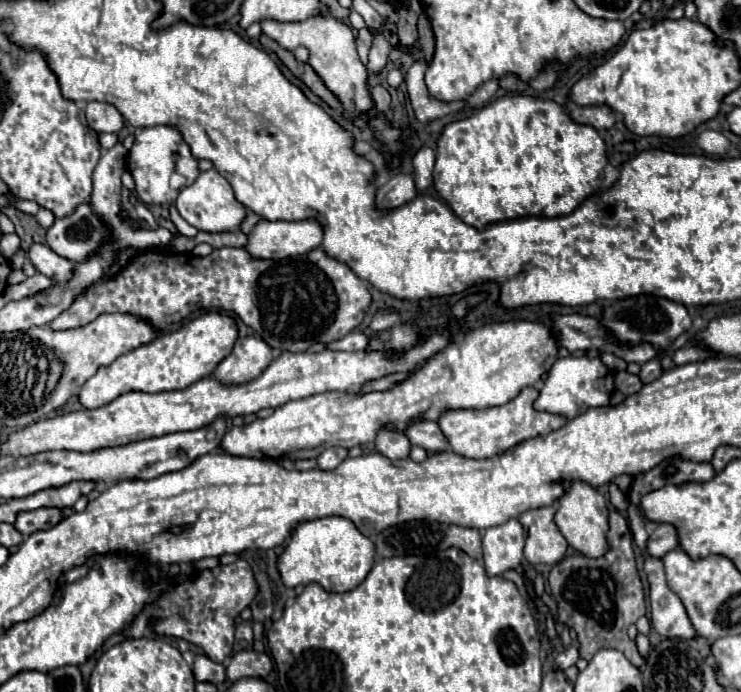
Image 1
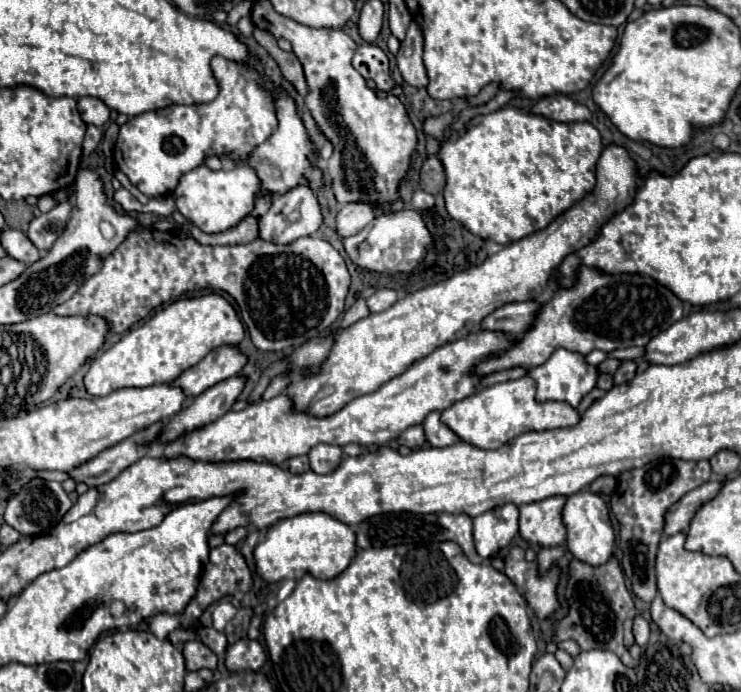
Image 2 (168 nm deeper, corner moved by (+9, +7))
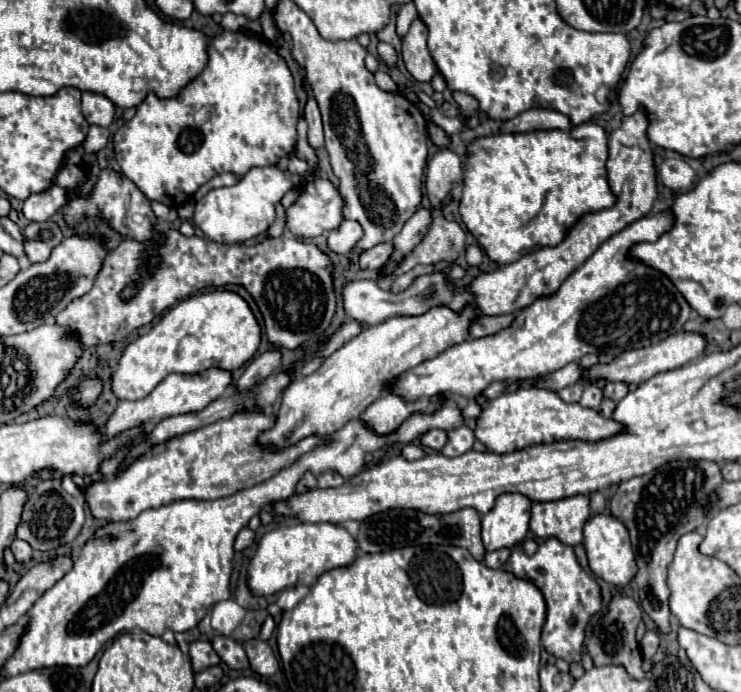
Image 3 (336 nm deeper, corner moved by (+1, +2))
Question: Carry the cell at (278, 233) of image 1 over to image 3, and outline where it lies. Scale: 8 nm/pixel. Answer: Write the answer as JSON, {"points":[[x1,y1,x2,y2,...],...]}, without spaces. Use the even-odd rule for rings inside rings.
{"points":[[314,178,286,210,286,228,296,238,320,236,322,232,330,232,342,224,342,208,344,200,338,188,330,180]]}

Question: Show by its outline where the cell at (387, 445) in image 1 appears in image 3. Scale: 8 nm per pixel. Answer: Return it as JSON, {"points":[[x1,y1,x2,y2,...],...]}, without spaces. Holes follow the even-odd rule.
{"points":[[430,430,420,438,424,448,430,450,442,450,442,446,448,442,448,432,446,430]]}

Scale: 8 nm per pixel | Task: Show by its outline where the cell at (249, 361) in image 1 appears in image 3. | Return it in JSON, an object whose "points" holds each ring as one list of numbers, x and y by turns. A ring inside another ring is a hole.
{"points":[[210,368,206,372,194,374,194,376,182,376,182,374,170,374,166,380,162,380,146,398,130,402,130,400,120,400,114,414,108,418,104,430,102,430,102,440,116,438,118,434,130,430,130,428,140,428,146,424,158,424,164,418,178,416,178,414,188,414,188,412,198,412,206,408,212,400,220,398,226,388,230,386,232,376,230,372,222,372,218,368]]}

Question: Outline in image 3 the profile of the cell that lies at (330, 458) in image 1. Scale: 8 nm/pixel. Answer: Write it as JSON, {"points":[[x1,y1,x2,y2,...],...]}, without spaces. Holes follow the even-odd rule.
{"points":[[324,472,318,476,318,488,338,488,344,484,344,478,336,472]]}

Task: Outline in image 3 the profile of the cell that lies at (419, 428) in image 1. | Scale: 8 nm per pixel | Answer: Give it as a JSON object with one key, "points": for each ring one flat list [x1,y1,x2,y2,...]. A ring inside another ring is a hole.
{"points":[[462,426,462,428,456,428,452,432,448,432,448,444,442,448,442,454,444,456,460,456,468,450,472,450,472,444,476,442,476,436,474,436,474,430,470,430,468,426]]}

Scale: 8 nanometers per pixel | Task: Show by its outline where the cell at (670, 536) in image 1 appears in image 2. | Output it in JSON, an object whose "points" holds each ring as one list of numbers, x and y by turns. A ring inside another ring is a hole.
{"points":[[720,481,704,483,702,487,696,487,694,491,686,493,678,503,674,503,664,515,664,537,686,531,686,527,690,525,690,519,694,517,694,511,702,503,706,503,706,499,714,497,714,491,718,491,718,483]]}

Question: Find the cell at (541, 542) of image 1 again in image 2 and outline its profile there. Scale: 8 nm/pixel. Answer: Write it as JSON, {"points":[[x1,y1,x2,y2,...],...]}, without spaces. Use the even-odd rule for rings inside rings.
{"points":[[548,497,520,507,520,537,540,547,558,547,566,539,560,511,566,497]]}

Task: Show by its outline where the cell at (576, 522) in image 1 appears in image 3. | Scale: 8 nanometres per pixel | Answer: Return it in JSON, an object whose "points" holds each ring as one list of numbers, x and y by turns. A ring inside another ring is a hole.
{"points":[[592,516,584,526,584,548,588,554,590,570,604,582,614,584,616,588,626,588,634,580,638,566,636,566,634,550,630,546,628,530,622,522,614,520,612,516]]}

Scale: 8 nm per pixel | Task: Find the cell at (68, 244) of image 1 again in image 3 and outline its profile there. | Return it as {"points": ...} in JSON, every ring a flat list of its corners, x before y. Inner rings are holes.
{"points":[[52,220,28,224,22,230,22,236,24,236,24,252,26,252,26,258,32,264,34,262,48,260,52,248,62,242,62,232,60,232,60,228]]}

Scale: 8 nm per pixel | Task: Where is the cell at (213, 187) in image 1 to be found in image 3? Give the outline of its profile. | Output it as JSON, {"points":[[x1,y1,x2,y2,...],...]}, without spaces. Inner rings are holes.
{"points":[[276,166,252,168,236,186,210,190,194,210,194,226,198,226,216,244,238,244,252,240,268,230,276,218,276,204,288,190,304,188,304,178,284,172]]}

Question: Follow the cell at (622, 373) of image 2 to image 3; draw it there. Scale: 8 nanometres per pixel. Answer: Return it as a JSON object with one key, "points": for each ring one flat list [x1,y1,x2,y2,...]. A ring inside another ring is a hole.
{"points":[[608,382,604,386,604,398,614,400,614,402,620,402,628,394,628,390,630,388,626,384,622,384,622,382]]}

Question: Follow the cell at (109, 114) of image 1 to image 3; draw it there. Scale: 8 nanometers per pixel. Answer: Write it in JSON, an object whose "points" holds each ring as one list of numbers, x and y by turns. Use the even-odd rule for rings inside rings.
{"points":[[82,92,82,114,88,124,110,126,114,120,116,106,102,94,96,92]]}

